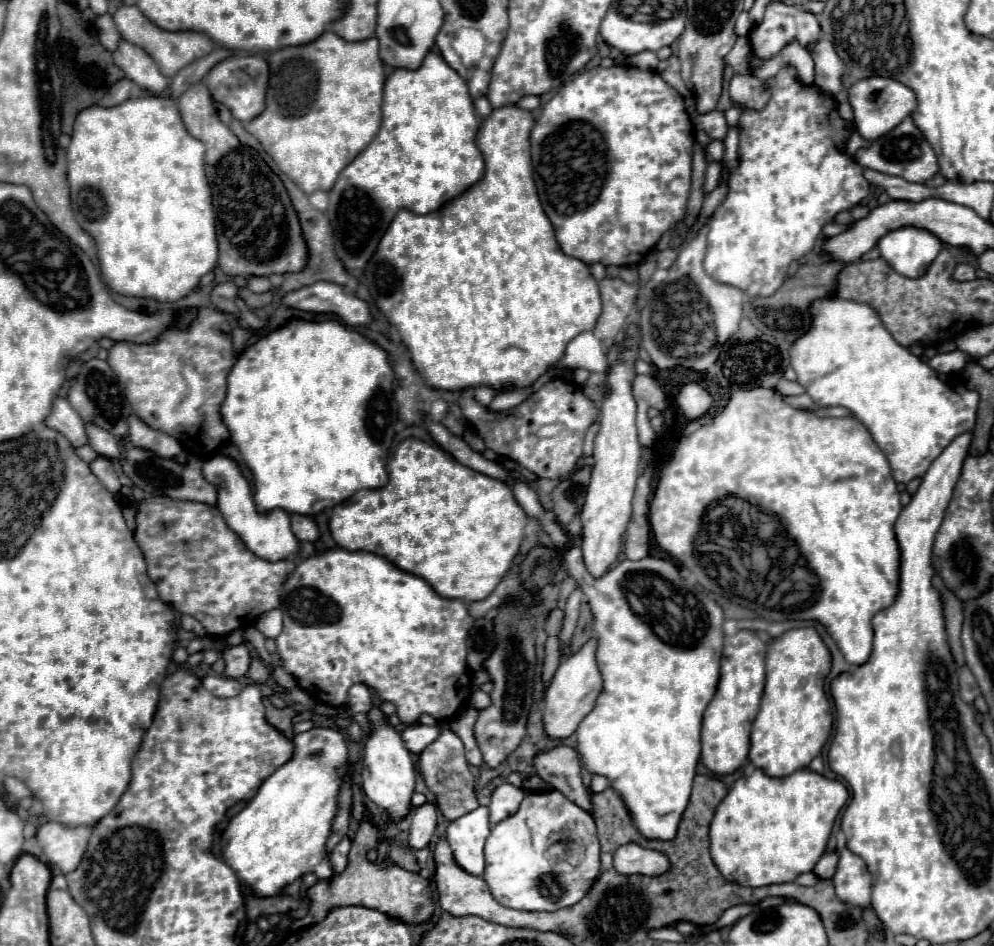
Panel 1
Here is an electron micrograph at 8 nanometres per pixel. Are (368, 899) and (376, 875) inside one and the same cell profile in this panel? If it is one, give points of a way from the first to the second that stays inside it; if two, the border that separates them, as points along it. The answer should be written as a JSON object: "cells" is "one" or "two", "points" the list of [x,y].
{"cells":"one","points":[[376,888]]}

